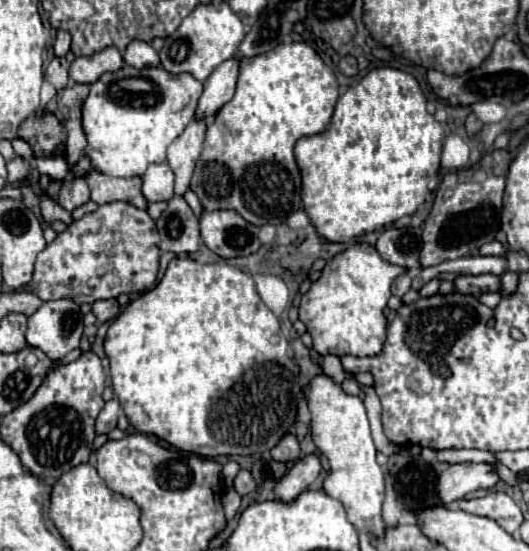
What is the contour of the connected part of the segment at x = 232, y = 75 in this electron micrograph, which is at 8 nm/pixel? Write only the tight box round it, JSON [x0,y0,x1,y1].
[196,55,242,117]

